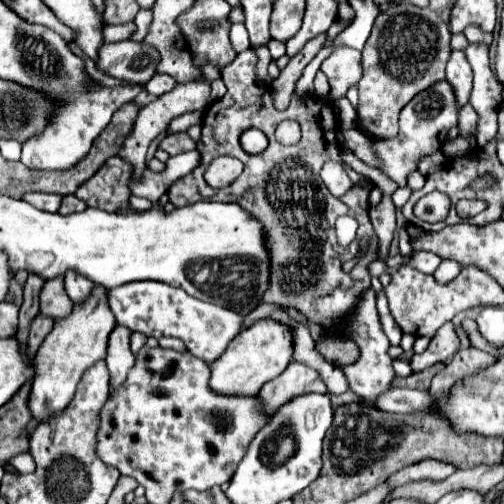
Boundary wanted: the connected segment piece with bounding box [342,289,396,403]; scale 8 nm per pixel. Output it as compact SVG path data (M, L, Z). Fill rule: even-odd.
M368 289L366 295L364 295L364 299L360 299L360 305L356 307L356 311L358 311L356 319L352 319L352 325L354 325L352 329L354 331L350 331L350 337L358 341L362 355L360 355L360 359L354 365L344 367L342 371L344 371L344 375L346 375L348 383L350 383L350 389L356 395L360 395L362 399L366 399L368 403L374 403L382 393L386 393L386 391L392 389L392 381L396 379L396 371L392 367L392 359L386 353L388 347L390 347L390 343L388 343L388 337L382 331L380 315L376 311L376 295L374 295L372 289Z

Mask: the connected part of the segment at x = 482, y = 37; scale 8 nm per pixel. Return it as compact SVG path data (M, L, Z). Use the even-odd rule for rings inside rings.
M466 27L464 29L464 35L466 35L466 39L470 41L470 43L478 43L478 41L484 41L484 43L492 43L492 35L486 35L486 33L482 33L478 27Z

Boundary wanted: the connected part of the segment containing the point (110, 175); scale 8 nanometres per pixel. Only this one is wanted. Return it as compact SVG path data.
M110 157L100 171L76 191L76 197L84 199L88 207L104 211L130 209L130 195L130 167L118 157Z

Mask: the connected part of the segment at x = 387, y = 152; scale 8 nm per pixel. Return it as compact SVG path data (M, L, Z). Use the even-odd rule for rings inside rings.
M438 81L436 85L416 95L402 109L400 131L392 141L368 141L362 133L358 133L358 129L340 129L338 139L342 147L348 147L366 165L376 167L378 171L388 175L392 181L396 181L398 187L404 187L408 173L416 171L424 157L440 151L440 145L444 143L448 129L456 127L456 119L458 119L456 113L458 113L458 105L452 95L452 87L446 81Z

